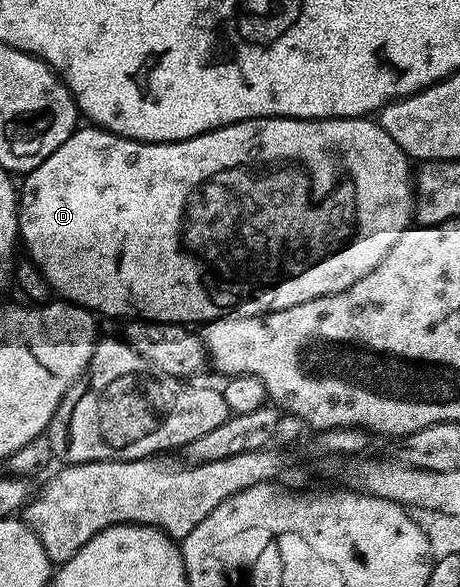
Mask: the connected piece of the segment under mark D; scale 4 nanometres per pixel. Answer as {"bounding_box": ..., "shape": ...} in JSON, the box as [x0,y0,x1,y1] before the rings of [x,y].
{"bounding_box":[18,117,412,326],"shape":[[[261,117],[260,119],[248,119],[240,123],[225,125],[219,129],[208,131],[204,135],[196,135],[192,139],[183,141],[173,141],[172,143],[148,143],[147,141],[137,141],[121,137],[115,133],[110,133],[107,129],[97,127],[79,127],[75,129],[67,141],[60,143],[40,167],[36,167],[31,173],[25,174],[23,183],[20,185],[20,204],[18,207],[18,227],[20,230],[20,241],[28,252],[29,260],[33,261],[39,271],[43,274],[47,284],[55,294],[61,295],[65,300],[73,301],[75,305],[83,305],[84,308],[93,311],[95,314],[107,313],[110,317],[126,317],[133,315],[135,318],[144,321],[160,321],[172,325],[189,326],[189,321],[198,321],[205,323],[214,321],[217,317],[224,317],[235,312],[237,305],[242,305],[246,301],[245,312],[250,315],[261,315],[280,311],[284,307],[292,307],[300,303],[308,303],[308,299],[320,299],[324,295],[332,295],[352,287],[356,279],[364,279],[368,271],[372,271],[388,255],[392,243],[400,239],[402,232],[411,224],[412,221],[412,169],[410,173],[411,162],[406,156],[406,152],[395,143],[392,135],[388,131],[381,129],[377,120],[370,117],[333,117],[332,119],[292,119],[291,117]]]}

